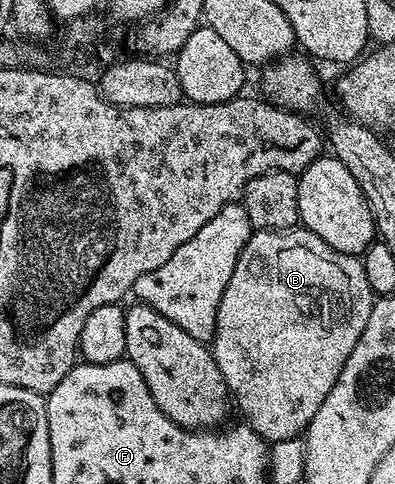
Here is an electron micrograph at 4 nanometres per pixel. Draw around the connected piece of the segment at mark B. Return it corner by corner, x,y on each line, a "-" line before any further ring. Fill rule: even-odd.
304,226
285,228
281,232
254,231
235,262
235,270
231,270
231,282
227,282
227,290
223,290
221,295
215,334
211,341
211,351
219,366
219,374
223,374
223,382
229,387
236,411
238,408
245,415
242,416
244,423
250,424
266,442
298,439
309,427
311,418
315,418
319,406
323,406
323,398
331,394
331,386
335,386
347,358
351,358
351,350
355,350
355,342
359,342
359,334
363,334
363,326
367,326
367,318
371,318
374,299
375,294
367,282
361,260
342,252
333,252
331,246
319,238
319,234

